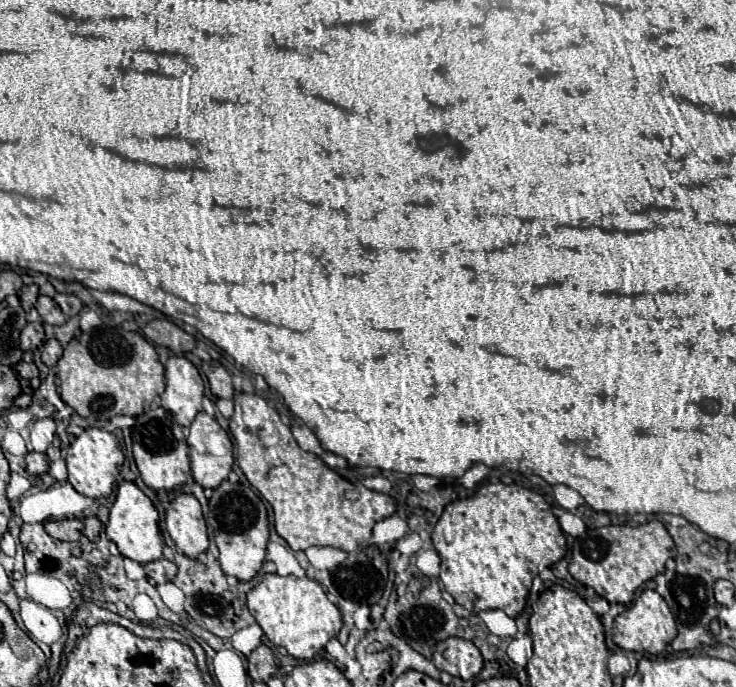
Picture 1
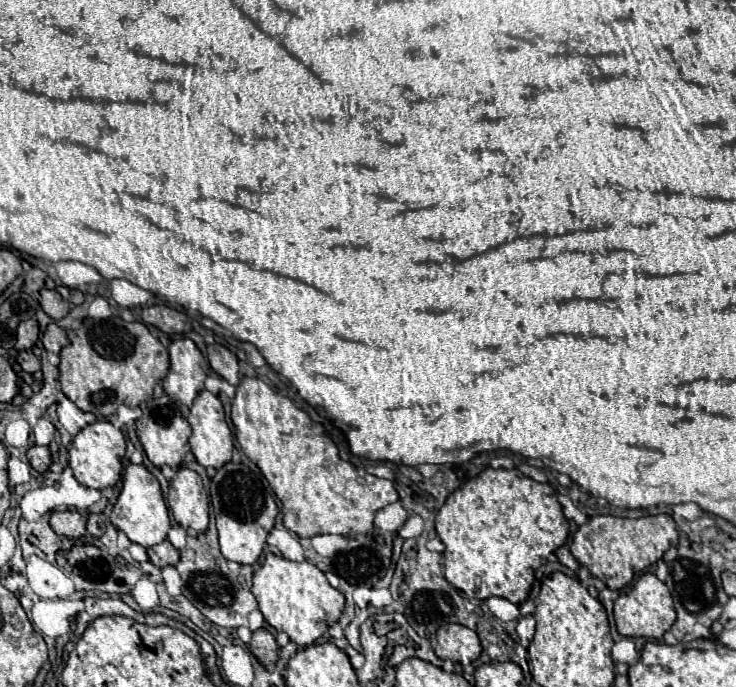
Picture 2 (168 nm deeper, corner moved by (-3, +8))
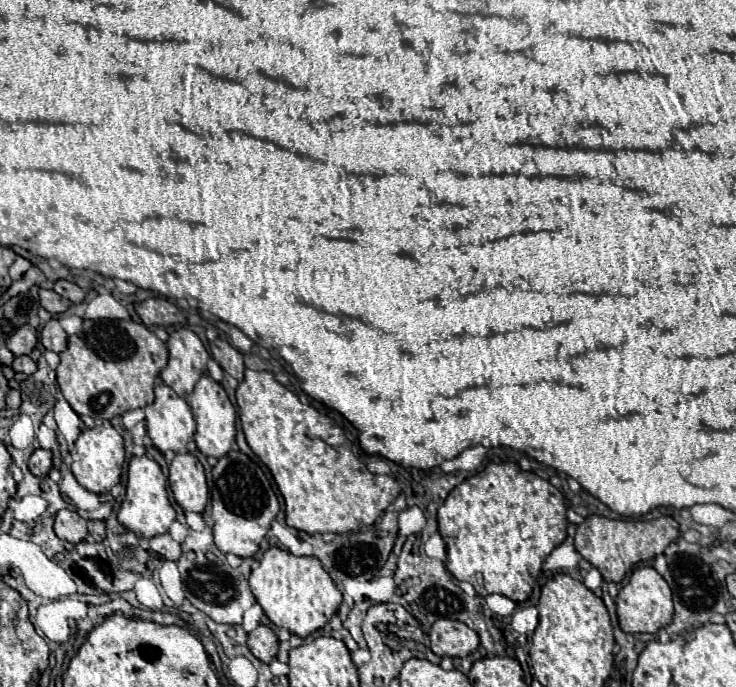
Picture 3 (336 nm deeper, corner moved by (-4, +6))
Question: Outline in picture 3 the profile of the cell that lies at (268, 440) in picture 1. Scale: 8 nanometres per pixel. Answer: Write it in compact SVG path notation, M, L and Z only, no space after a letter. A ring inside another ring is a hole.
M246 369L244 381L236 389L240 421L246 441L260 461L272 471L272 477L286 501L286 523L306 533L348 533L360 531L362 525L372 525L386 507L398 497L400 485L390 475L374 475L352 453L352 443L344 431L312 405L300 403L298 395L278 383L270 371Z

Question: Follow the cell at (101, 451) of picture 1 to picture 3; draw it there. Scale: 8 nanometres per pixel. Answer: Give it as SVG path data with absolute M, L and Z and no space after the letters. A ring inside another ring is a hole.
M110 423L82 431L70 453L74 459L72 473L84 489L88 489L92 493L106 493L120 481L122 463L124 463L124 455L126 455L124 441L122 441L122 435Z

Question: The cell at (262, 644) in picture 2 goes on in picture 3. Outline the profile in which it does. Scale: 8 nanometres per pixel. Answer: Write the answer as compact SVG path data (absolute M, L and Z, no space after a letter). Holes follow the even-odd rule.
M258 625L252 633L248 633L248 649L256 659L270 663L278 653L278 637L270 627Z

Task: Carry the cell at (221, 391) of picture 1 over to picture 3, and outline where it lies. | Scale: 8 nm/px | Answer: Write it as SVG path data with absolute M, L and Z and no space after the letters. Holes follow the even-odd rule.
M216 339L210 343L210 353L212 357L220 363L220 367L232 375L234 379L242 379L244 377L244 361L242 361L242 353L238 349L234 349L226 339Z

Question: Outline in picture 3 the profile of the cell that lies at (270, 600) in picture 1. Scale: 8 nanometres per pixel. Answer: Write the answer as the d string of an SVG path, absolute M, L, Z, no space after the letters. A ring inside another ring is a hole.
M270 547L262 555L258 569L252 569L248 581L268 619L276 627L286 627L290 633L302 639L322 629L342 603L342 593L324 571L318 557L298 557L280 547Z

